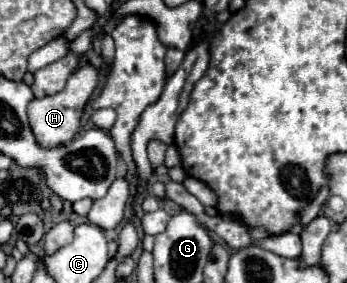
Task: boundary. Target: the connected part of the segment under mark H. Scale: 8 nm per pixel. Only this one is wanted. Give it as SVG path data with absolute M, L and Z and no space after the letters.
M91 64L79 66L67 80L67 86L55 94L55 96L45 96L43 100L33 100L27 108L31 132L41 148L55 148L59 144L67 144L73 140L73 136L79 130L79 120L83 114L83 108L87 100L91 98L93 90L97 86L97 70Z

